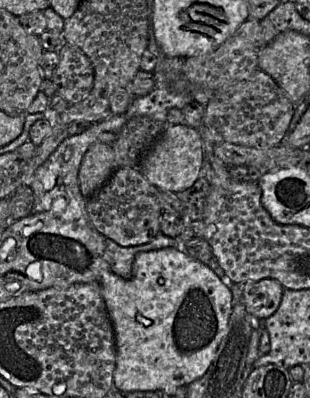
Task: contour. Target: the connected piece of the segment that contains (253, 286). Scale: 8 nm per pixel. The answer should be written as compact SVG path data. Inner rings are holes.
M274 279L247 282L244 286L244 305L247 313L265 320L278 309L284 288Z

